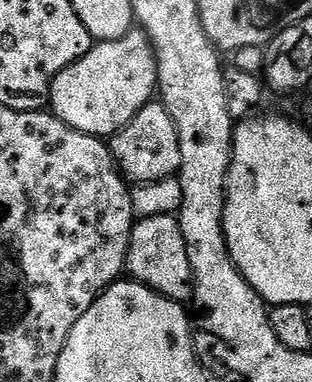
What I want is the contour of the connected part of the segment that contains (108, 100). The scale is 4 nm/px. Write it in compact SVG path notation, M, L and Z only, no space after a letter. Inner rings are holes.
M134 29L126 33L126 37L118 37L118 41L97 42L90 49L90 53L86 53L86 57L62 69L62 73L58 73L58 77L52 83L50 111L66 126L78 129L82 133L97 137L111 137L117 135L147 103L153 102L157 91L156 50L152 48L152 42L146 32Z

